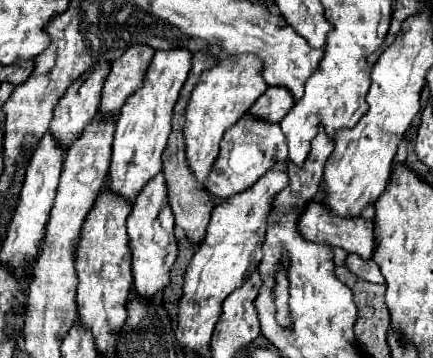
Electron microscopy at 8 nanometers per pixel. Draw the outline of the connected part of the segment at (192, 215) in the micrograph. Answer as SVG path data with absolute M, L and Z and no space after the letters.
M195 54L193 56L193 62L191 62L191 72L179 92L179 100L173 108L173 132L169 134L169 142L167 142L167 148L165 148L165 154L163 154L163 176L165 176L165 182L167 182L167 190L169 190L169 206L175 214L175 224L179 228L183 228L187 232L187 236L199 244L203 240L203 234L205 234L205 228L207 228L207 222L209 222L209 216L211 216L211 210L215 206L215 200L211 198L211 194L203 192L203 188L199 188L199 184L195 182L195 178L191 178L191 170L187 170L187 162L183 158L183 134L181 134L181 128L183 128L183 110L187 106L187 98L191 94L191 90L195 88L195 82L199 82L199 74L207 68L207 66L215 66L215 62L211 62L211 58L203 58L203 54Z

